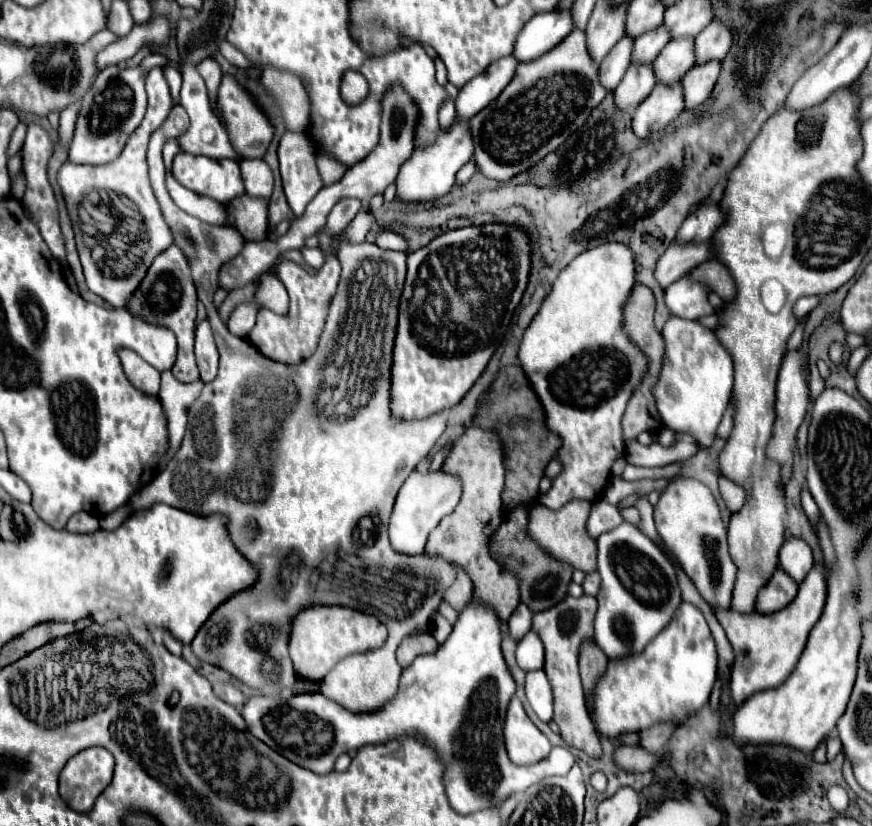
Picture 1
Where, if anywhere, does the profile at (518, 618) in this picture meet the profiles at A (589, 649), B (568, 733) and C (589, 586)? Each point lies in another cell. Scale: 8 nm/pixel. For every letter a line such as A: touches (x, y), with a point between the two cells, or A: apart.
A: apart
B: touches (530, 621)
C: apart

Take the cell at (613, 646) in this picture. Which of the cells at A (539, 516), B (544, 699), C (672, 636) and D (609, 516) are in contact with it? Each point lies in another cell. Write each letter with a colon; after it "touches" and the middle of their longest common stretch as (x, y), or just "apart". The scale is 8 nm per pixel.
A: touches (596, 554)
B: apart
C: touches (651, 640)
D: touches (610, 529)

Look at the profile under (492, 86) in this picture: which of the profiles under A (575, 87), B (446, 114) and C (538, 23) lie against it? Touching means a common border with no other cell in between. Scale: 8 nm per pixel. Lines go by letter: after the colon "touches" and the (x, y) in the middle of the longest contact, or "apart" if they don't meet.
A: touches (495, 96)
B: touches (455, 109)
C: touches (514, 58)

